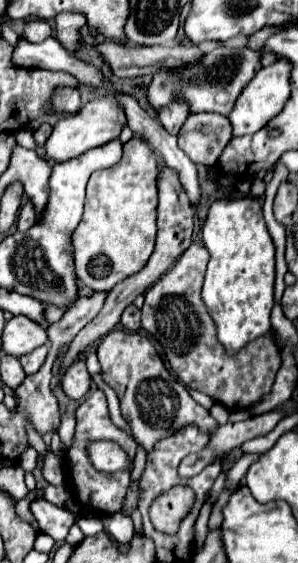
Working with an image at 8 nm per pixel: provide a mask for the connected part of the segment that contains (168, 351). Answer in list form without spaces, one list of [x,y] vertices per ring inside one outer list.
[[[191,244],[175,266],[145,292],[141,326],[159,340],[169,366],[185,386],[207,394],[215,402],[227,406],[231,412],[251,410],[265,394],[271,392],[275,374],[281,366],[281,350],[277,342],[273,342],[273,336],[265,334],[247,344],[237,356],[227,356],[223,352],[223,346],[215,336],[215,324],[211,324],[211,316],[201,302],[201,286],[207,262],[207,248]]]

